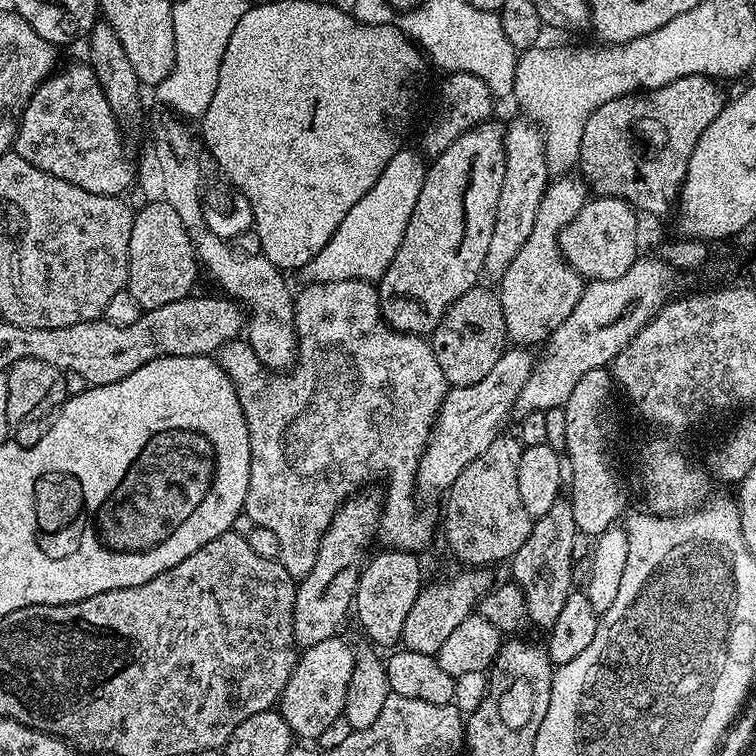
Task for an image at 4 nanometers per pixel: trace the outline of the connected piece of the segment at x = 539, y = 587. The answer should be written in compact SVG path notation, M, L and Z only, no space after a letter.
M561 498L554 502L554 506L550 506L550 510L546 510L546 514L535 517L530 538L526 538L526 542L522 542L522 546L512 555L511 579L524 590L527 619L533 620L543 630L551 629L562 606L566 606L566 598L574 591L572 547L575 546L576 539L578 533L571 499Z

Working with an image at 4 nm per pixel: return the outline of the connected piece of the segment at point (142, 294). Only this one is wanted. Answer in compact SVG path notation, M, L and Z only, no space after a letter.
M162 198L149 202L145 208L136 208L130 230L130 258L126 291L142 310L167 306L178 298L193 295L198 261L182 218Z

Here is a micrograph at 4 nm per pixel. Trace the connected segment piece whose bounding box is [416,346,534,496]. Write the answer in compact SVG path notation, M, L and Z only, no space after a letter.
M524 346L509 347L494 362L494 370L482 378L482 382L474 382L474 386L462 386L461 388L449 387L448 393L436 415L436 427L432 429L432 436L428 440L426 450L420 459L420 465L416 471L416 483L419 491L428 496L435 492L447 491L451 488L454 478L478 458L478 454L484 453L494 442L494 438L501 431L504 419L513 415L516 399L522 392L522 386L526 384L526 378L530 378L534 356Z

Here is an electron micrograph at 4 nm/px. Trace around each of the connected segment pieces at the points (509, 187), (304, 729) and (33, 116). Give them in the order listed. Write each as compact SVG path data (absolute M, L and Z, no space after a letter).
M519 118L504 129L504 149L506 150L506 178L502 178L502 194L498 194L498 210L494 218L494 235L486 250L484 272L492 278L500 277L514 262L518 250L526 243L526 238L534 230L534 218L538 202L550 183L548 163L544 153L544 137L540 129L527 118Z
M333 638L326 642L318 642L318 646L310 646L299 653L294 670L280 694L278 711L293 737L304 742L319 741L322 730L334 722L334 718L342 715L346 702L346 690L350 674L356 665L356 656L352 648L341 638Z
M83 63L68 64L65 68L63 65L37 86L20 115L14 151L38 170L54 178L62 178L74 186L82 186L82 190L90 190L90 194L123 197L124 191L132 184L132 160L124 149L125 133L114 118L114 110L110 110L110 102L106 102L106 94L102 94L102 86L98 86L91 63Z

